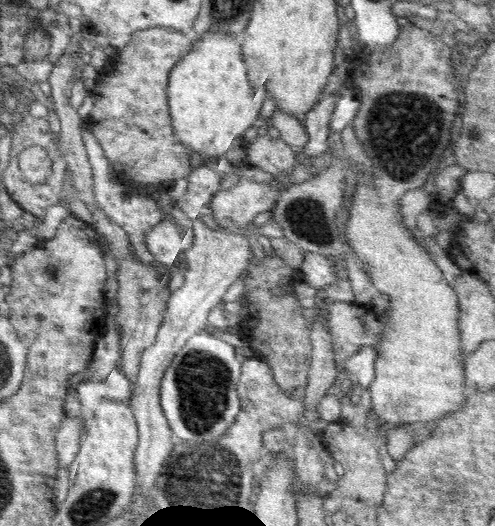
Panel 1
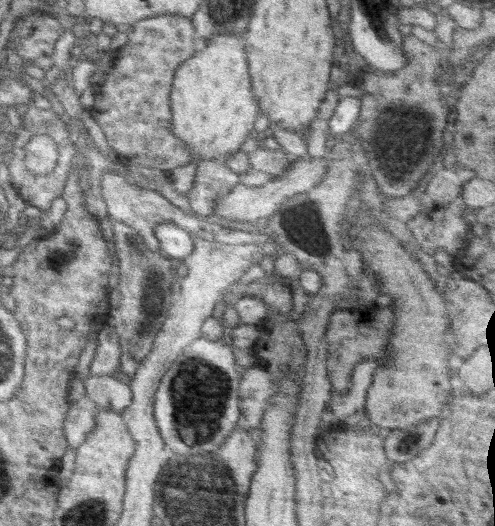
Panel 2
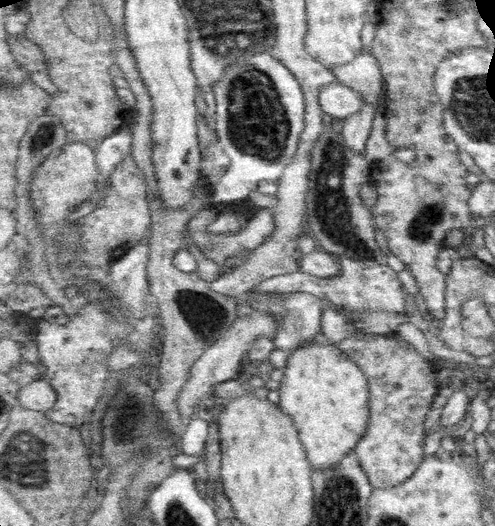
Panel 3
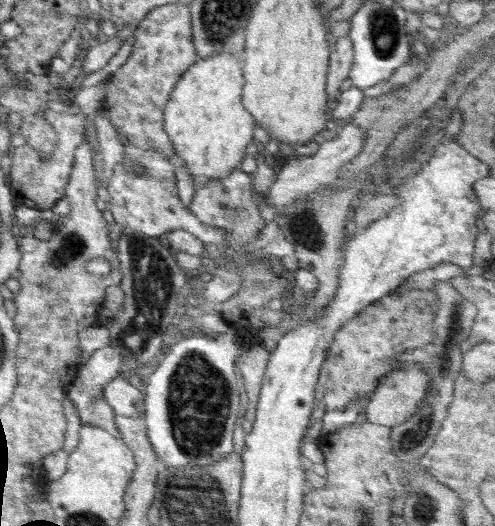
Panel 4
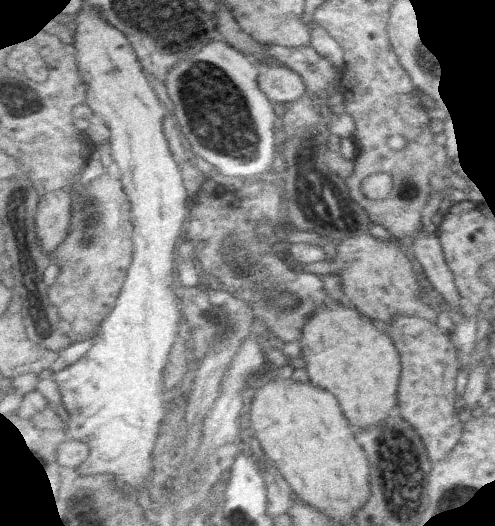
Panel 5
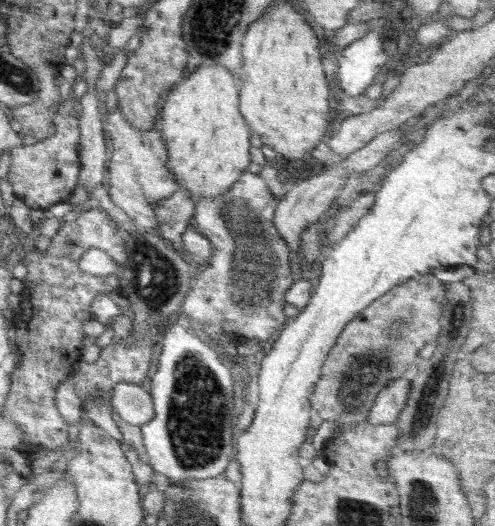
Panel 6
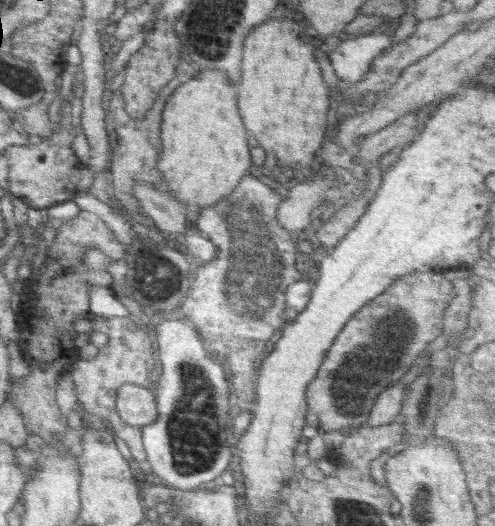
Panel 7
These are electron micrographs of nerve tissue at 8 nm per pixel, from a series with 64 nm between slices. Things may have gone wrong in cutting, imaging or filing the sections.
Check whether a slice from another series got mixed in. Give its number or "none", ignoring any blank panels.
none

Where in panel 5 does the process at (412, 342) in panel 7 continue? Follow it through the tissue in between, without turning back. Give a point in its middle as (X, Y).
(92, 260)

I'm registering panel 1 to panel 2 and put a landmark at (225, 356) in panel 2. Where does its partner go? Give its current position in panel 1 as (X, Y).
(229, 348)

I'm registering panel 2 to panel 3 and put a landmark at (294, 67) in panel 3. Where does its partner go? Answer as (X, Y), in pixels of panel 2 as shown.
(149, 439)

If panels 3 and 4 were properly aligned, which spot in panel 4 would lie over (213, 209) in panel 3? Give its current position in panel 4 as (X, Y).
(266, 324)

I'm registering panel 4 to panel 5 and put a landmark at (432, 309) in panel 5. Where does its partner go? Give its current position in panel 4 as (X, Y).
(111, 130)

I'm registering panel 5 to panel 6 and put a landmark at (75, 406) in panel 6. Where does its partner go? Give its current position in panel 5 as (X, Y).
(324, 52)

